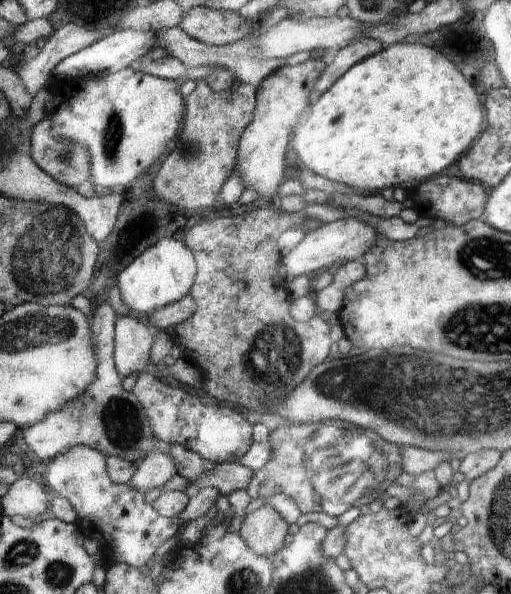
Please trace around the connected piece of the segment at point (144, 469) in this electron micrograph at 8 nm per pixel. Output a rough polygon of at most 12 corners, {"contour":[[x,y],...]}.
{"contour":[[159,449],[138,465],[128,486],[145,495],[162,488],[176,472]]}

